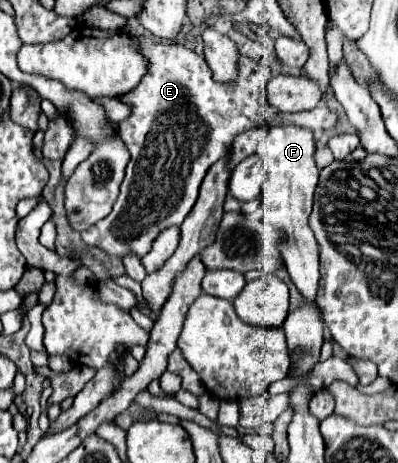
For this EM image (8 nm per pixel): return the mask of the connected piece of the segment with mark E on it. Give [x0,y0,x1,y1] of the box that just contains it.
[82,35,270,257]

